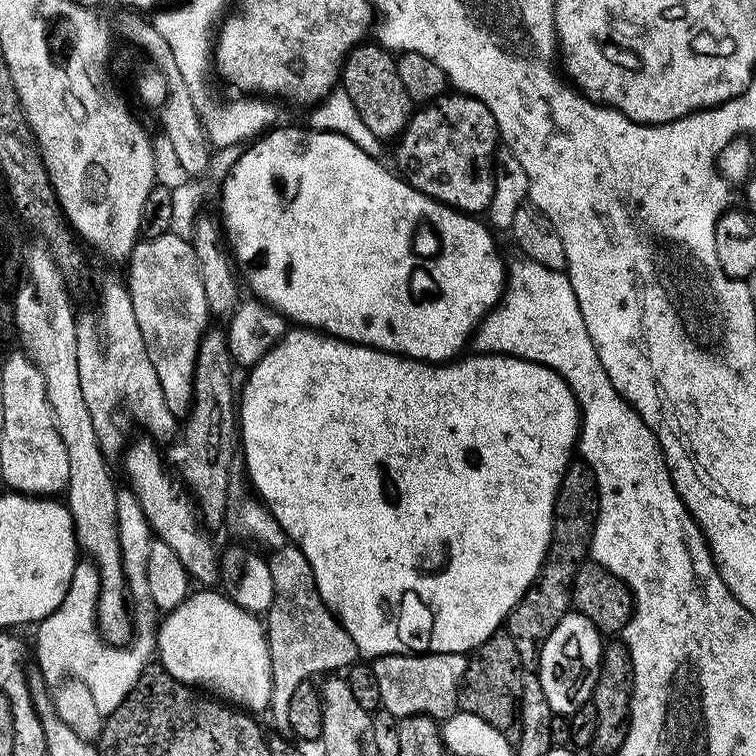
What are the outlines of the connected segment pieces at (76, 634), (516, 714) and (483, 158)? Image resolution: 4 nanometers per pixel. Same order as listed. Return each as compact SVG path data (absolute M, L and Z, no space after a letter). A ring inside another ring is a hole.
M131 490L117 491L116 525L124 559L126 591L134 605L134 635L131 641L123 646L110 644L100 635L100 627L96 625L100 575L96 565L88 558L77 563L70 578L70 586L66 590L66 598L62 598L62 606L58 606L54 614L41 620L34 628L36 660L40 663L45 678L56 680L55 682L65 678L81 680L86 690L90 690L94 706L98 706L105 718L118 710L118 706L122 706L122 702L153 659L158 631L158 610L150 598L150 585L146 580L146 566L150 562L154 533L146 522L146 514L142 514L138 498Z
M507 631L497 632L471 653L464 680L460 683L459 711L478 714L478 718L490 722L490 726L499 732L511 733L511 728L513 731L520 722L520 695L524 693L524 674L514 638Z
M445 94L417 107L408 120L403 134L395 141L394 147L396 147L397 164L395 167L411 188L417 188L431 200L436 200L439 204L446 204L458 212L487 213L490 198L494 198L498 133L494 114L490 114L490 110L481 100L463 94Z

